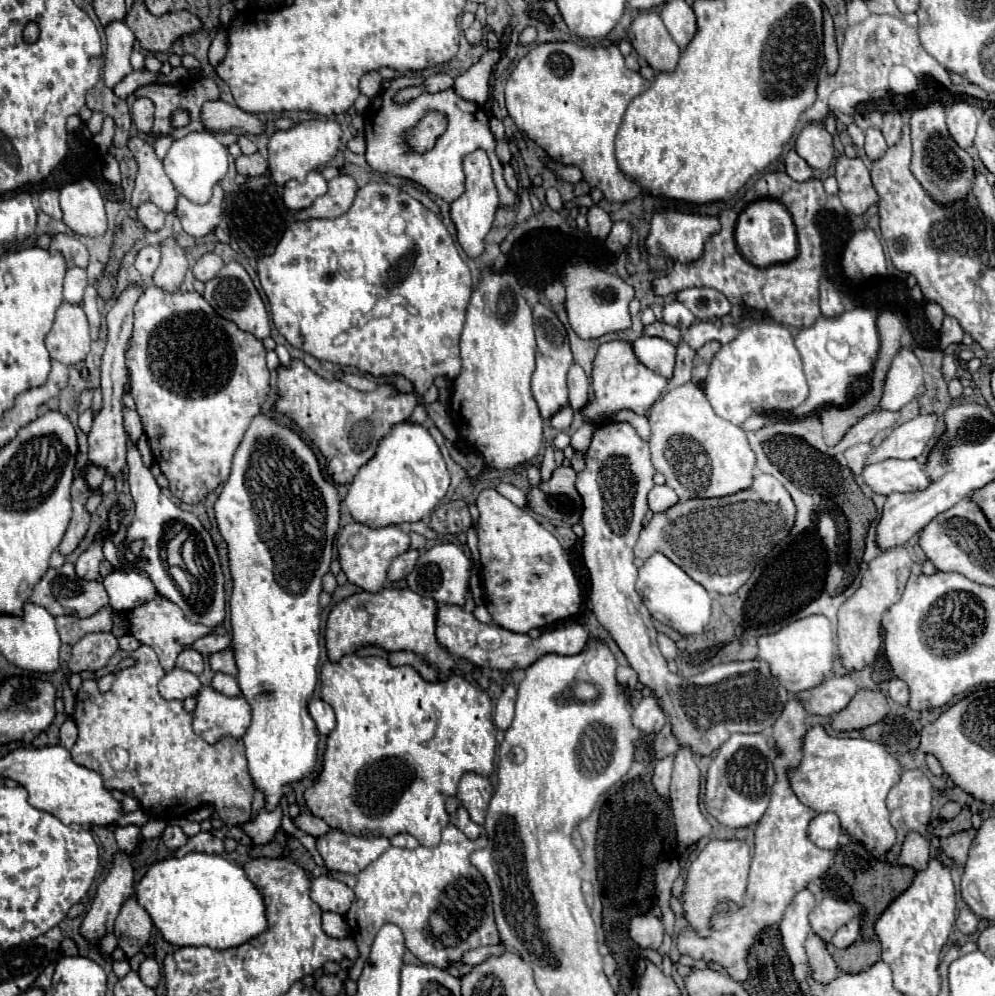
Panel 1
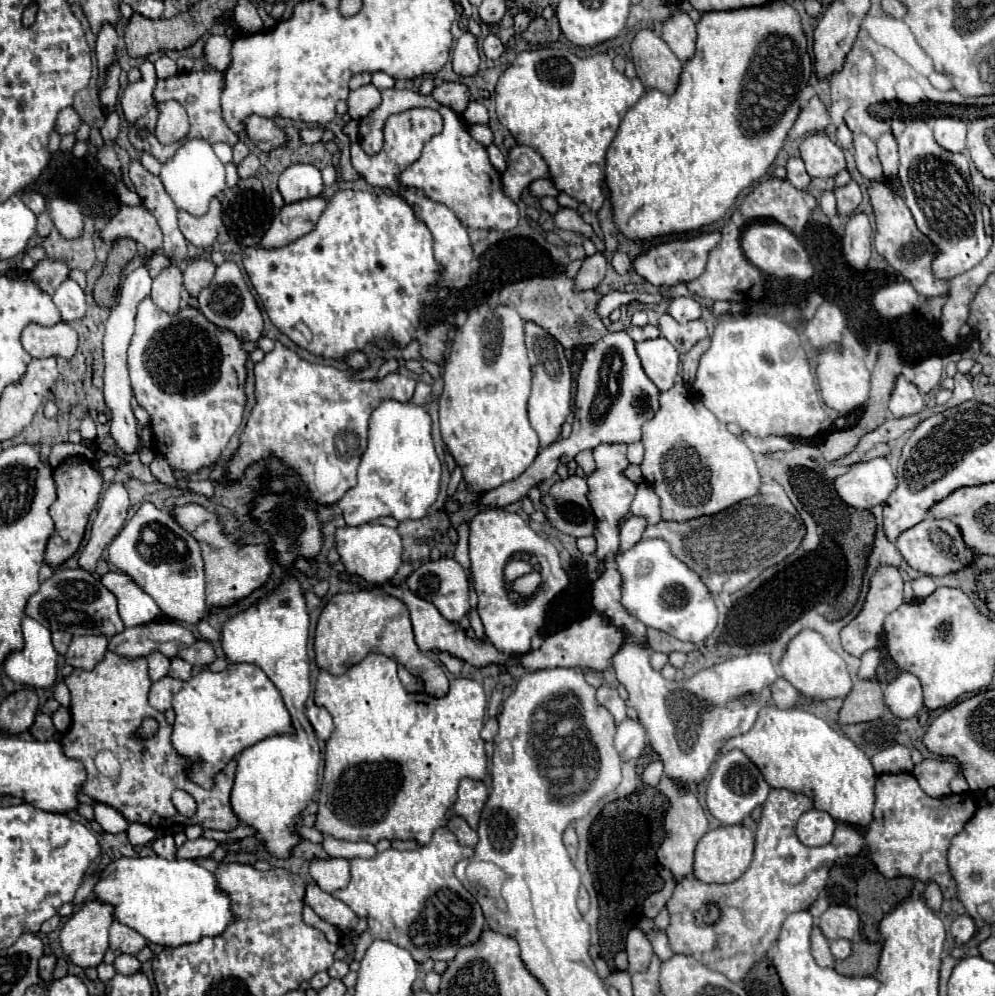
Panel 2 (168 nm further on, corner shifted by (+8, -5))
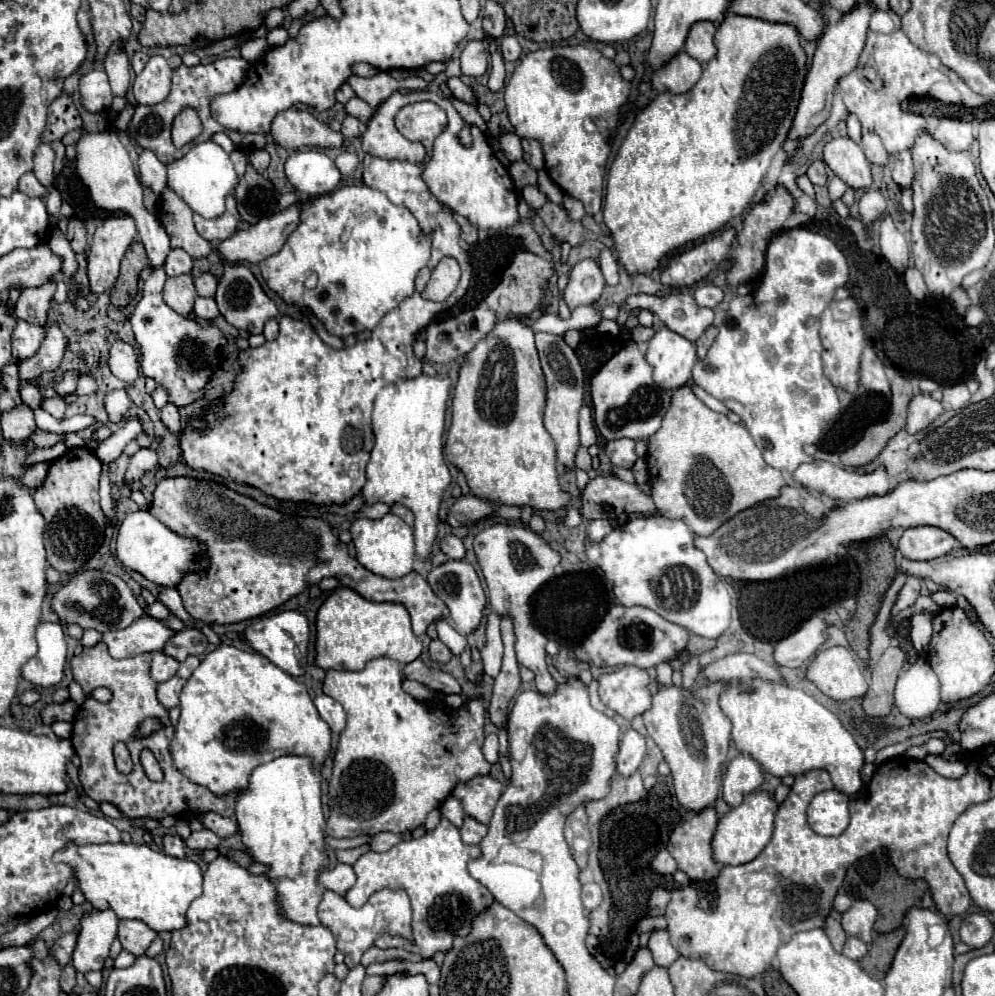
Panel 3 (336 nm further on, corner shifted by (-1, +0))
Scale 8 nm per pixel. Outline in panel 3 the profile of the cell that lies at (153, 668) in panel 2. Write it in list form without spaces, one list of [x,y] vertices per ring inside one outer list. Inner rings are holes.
[[[156,651],[156,653],[152,653],[152,679],[154,681],[158,681],[158,683],[162,683],[164,679],[170,679],[172,675],[176,675],[176,671],[178,671],[178,667],[180,667],[180,663],[174,659],[174,657],[168,657],[166,653],[162,653],[162,651]]]

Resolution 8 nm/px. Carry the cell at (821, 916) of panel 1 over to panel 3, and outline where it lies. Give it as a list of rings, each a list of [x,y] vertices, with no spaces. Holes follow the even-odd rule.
[[[856,899],[846,913],[842,913],[842,929],[846,935],[858,937],[864,943],[872,943],[870,931],[876,921],[876,907],[866,899]]]

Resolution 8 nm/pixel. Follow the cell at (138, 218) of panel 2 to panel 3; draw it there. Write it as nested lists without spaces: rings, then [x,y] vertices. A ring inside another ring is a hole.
[[[130,215],[108,217],[94,233],[94,241],[88,255],[90,289],[102,293],[112,289],[118,277],[120,259],[132,239],[138,237],[136,221]]]

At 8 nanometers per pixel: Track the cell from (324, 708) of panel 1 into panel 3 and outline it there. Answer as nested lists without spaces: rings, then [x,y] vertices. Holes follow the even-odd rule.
[[[318,695],[314,699],[314,705],[316,705],[320,717],[332,729],[332,733],[340,733],[346,727],[346,713],[344,713],[344,709],[342,709],[342,705],[338,701],[334,701],[328,695]]]

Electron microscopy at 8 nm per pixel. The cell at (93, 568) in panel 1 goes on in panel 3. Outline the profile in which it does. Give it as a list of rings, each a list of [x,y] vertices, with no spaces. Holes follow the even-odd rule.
[[[140,449],[132,459],[130,459],[130,465],[126,469],[126,475],[124,475],[124,485],[130,487],[134,481],[140,481],[144,473],[152,471],[154,467],[158,465],[158,457],[156,457],[156,451],[150,451],[150,449]]]

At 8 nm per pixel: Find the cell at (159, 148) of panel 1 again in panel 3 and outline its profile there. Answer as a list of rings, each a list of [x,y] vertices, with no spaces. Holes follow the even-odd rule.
[[[142,151],[138,167],[140,167],[140,181],[160,195],[160,191],[166,185],[166,165],[152,151]]]

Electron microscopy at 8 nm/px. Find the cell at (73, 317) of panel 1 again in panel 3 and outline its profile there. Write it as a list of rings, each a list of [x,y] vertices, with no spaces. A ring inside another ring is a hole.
[[[18,319],[16,331],[12,333],[12,347],[16,347],[16,355],[20,355],[20,361],[32,357],[40,349],[44,337],[46,337],[46,327]]]

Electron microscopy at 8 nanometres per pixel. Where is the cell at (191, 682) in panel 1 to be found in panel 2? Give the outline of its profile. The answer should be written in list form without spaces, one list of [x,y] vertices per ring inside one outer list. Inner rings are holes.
[[[165,676],[157,682],[151,684],[151,690],[149,690],[149,704],[159,710],[159,712],[165,712],[171,708],[171,700],[173,700],[173,694],[179,692],[183,688],[185,682],[181,680],[175,680],[171,676]]]

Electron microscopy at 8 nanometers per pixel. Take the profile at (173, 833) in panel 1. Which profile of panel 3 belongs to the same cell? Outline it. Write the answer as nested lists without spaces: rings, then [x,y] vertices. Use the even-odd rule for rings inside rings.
[[[164,835],[162,845],[164,845],[164,853],[166,855],[178,857],[178,859],[184,859],[186,857],[186,853],[184,853],[186,851],[186,845],[184,845],[184,841],[178,835]]]

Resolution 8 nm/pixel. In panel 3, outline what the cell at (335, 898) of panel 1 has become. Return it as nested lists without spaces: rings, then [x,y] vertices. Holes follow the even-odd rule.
[[[382,889],[377,891],[370,898],[368,903],[364,903],[360,909],[354,909],[348,905],[348,901],[334,893],[334,891],[324,891],[322,901],[318,905],[318,915],[324,927],[328,927],[334,935],[336,935],[336,947],[338,951],[342,951],[346,955],[344,963],[352,969],[360,963],[362,953],[374,945],[374,939],[380,937],[384,931],[390,931],[392,935],[404,935],[410,939],[412,929],[410,929],[410,917],[412,917],[412,909],[410,909],[410,899],[404,891],[390,891],[390,889]]]

